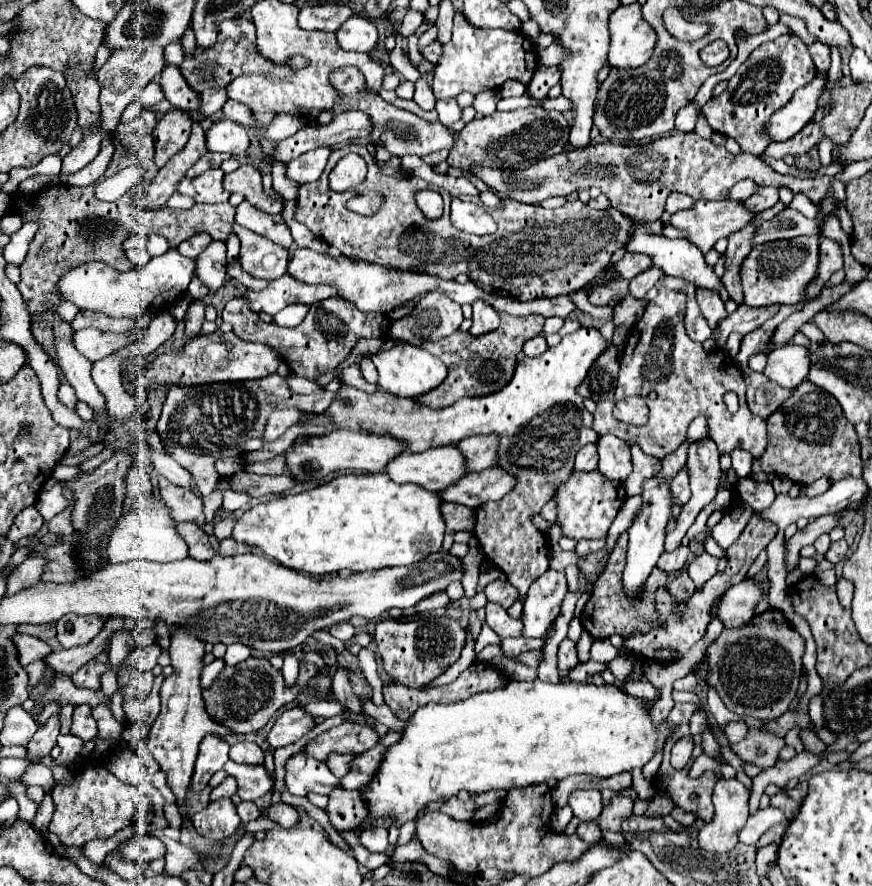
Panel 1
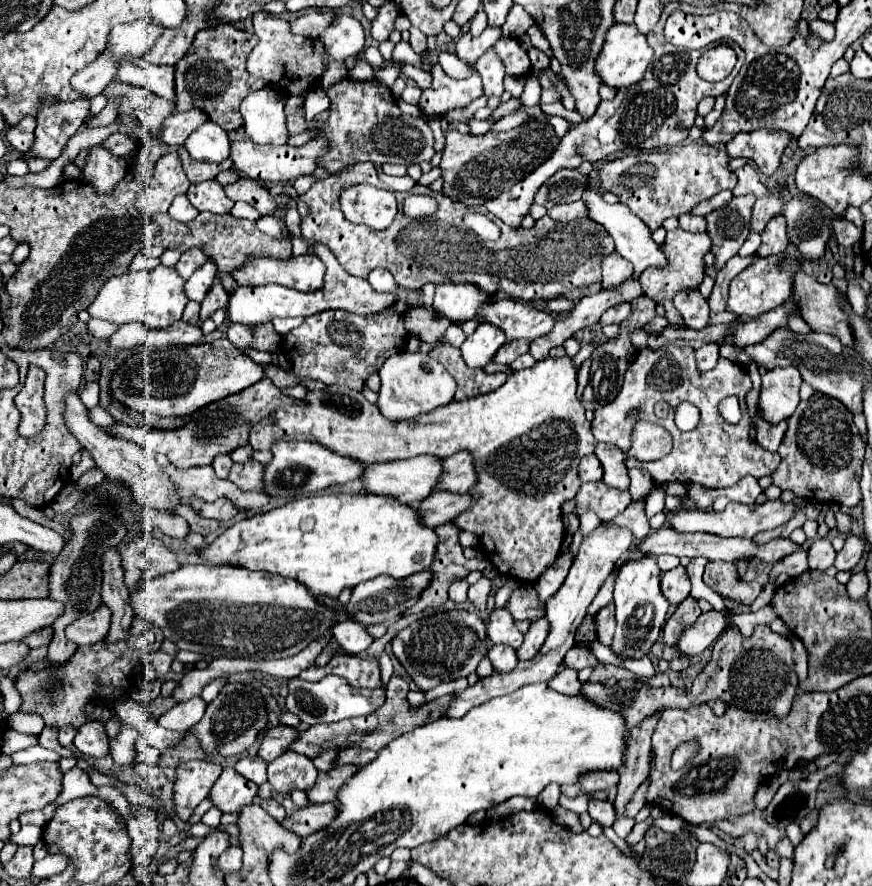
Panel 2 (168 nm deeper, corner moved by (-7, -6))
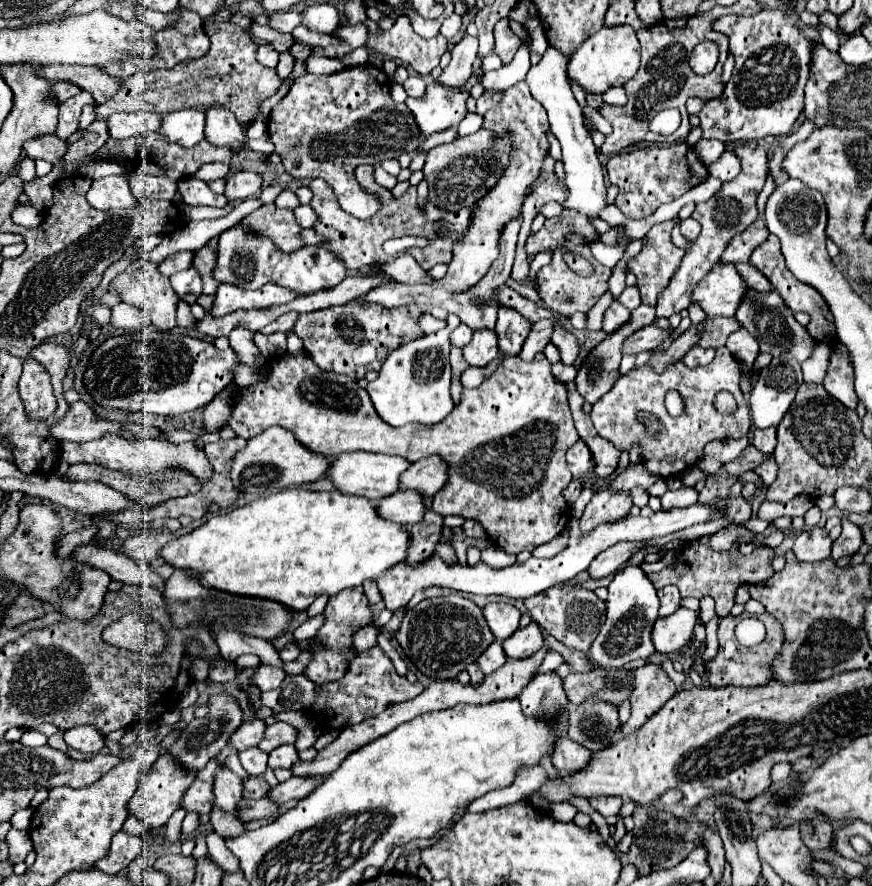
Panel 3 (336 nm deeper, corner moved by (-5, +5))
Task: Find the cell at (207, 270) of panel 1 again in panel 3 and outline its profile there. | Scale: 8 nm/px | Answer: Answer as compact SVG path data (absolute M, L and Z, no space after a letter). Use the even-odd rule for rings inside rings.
M188 268L178 274L172 274L170 284L172 284L174 292L178 294L178 298L186 300L188 304L194 304L198 300L198 296L202 294L202 280L200 280L196 268Z

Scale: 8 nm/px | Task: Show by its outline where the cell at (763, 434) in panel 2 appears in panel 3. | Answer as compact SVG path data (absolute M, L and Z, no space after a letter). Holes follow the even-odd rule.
M756 428L752 444L764 454L772 454L774 446L776 446L776 428L764 428L764 430Z

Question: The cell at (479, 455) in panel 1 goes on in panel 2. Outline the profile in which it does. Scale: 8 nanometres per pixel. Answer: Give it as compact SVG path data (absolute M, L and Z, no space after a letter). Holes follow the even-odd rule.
M456 453L442 461L442 475L434 491L452 491L464 495L472 483L476 483L476 471L472 471L472 455Z

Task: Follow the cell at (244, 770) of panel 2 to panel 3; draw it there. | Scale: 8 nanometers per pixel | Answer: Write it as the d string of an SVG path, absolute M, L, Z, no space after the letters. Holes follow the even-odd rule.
M250 748L250 750L244 750L244 752L238 752L238 758L240 758L242 768L244 768L250 776L262 776L262 774L264 774L268 754L262 752L260 748Z

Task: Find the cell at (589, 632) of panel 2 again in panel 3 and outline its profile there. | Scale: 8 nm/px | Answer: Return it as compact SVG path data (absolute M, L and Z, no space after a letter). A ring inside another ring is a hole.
M554 586L538 596L530 596L530 600L524 600L524 606L528 608L532 620L538 622L548 634L552 634L562 644L566 644L574 650L580 650L580 652L590 650L590 644L594 642L594 638L598 636L598 632L606 620L604 602L594 592L584 590L584 588L562 590L562 588Z

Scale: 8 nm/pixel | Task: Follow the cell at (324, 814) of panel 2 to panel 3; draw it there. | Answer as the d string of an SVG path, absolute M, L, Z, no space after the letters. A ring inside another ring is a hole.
M262 798L262 800L242 800L240 802L240 818L250 822L250 820L262 820L262 818L270 818L278 812L280 804L274 804L270 798Z

